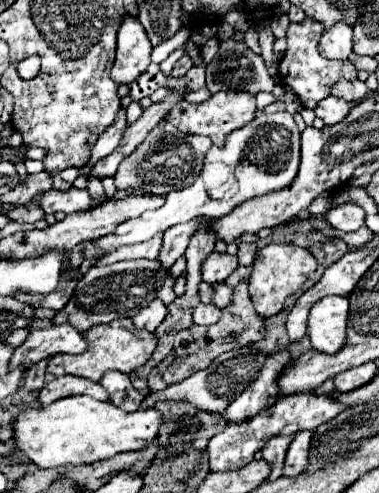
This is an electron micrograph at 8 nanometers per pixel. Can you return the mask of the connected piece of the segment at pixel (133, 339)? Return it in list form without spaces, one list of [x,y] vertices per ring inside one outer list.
[[[121,318],[119,322],[111,322],[107,326],[93,326],[91,330],[85,332],[85,338],[89,346],[83,354],[57,354],[49,360],[47,372],[53,376],[65,376],[65,374],[83,376],[93,382],[99,382],[107,370],[119,370],[131,374],[135,368],[143,366],[157,348],[157,336],[145,330],[137,330],[131,318]]]

